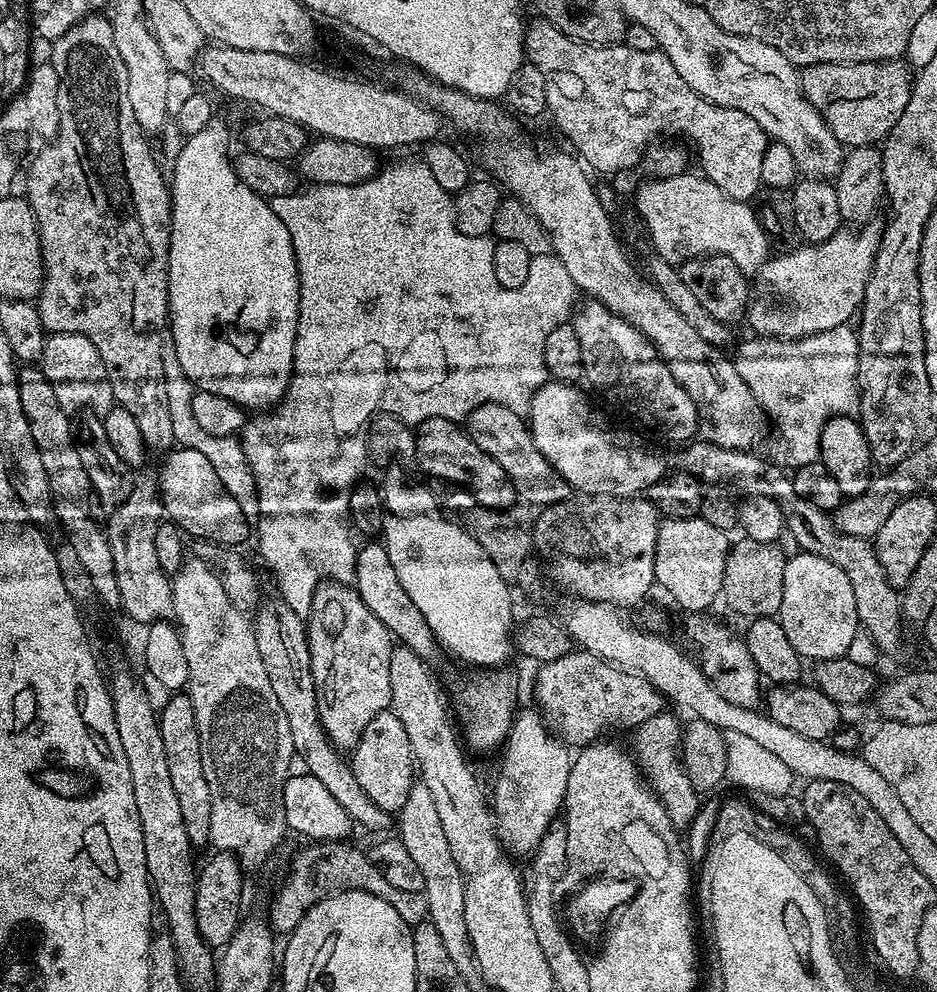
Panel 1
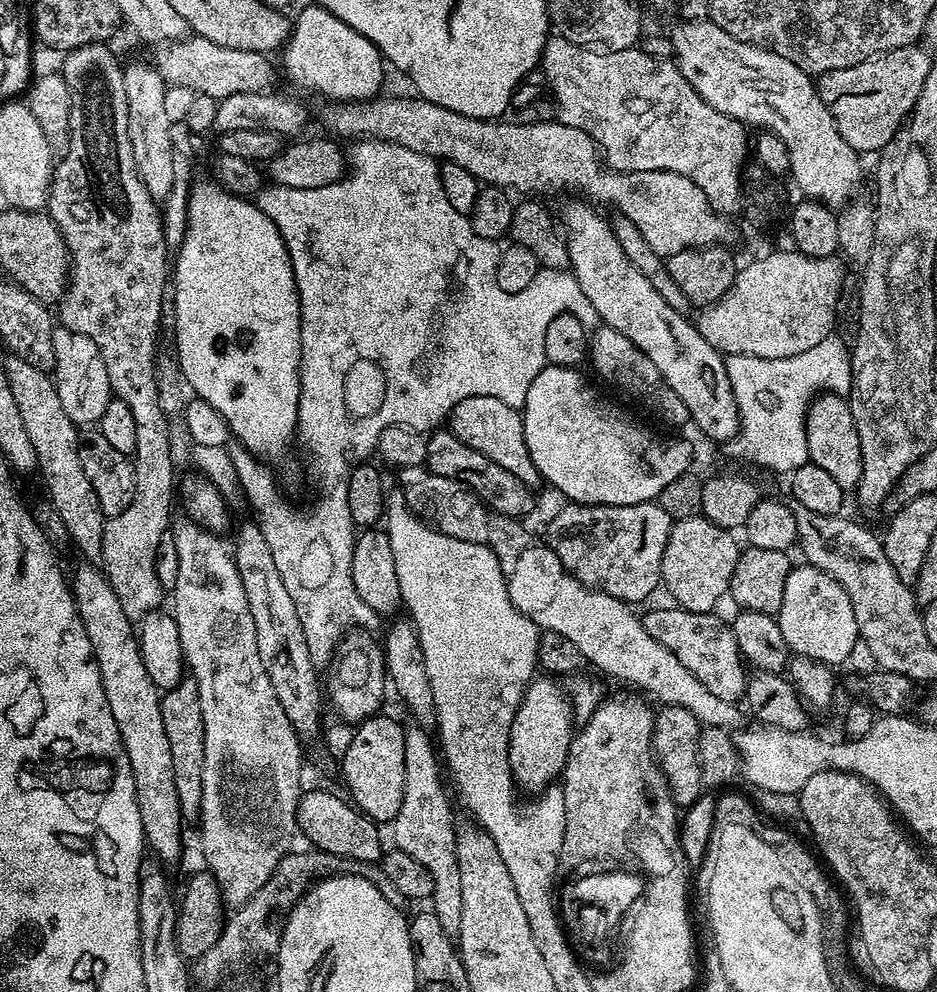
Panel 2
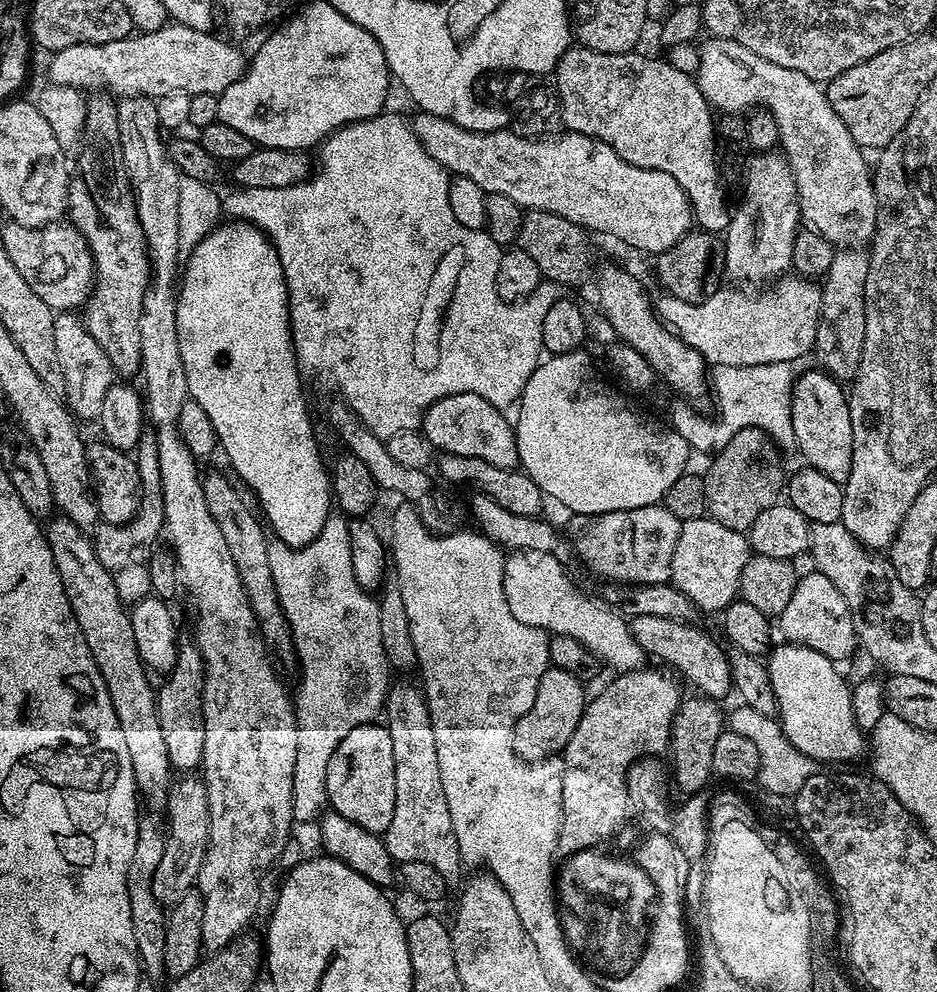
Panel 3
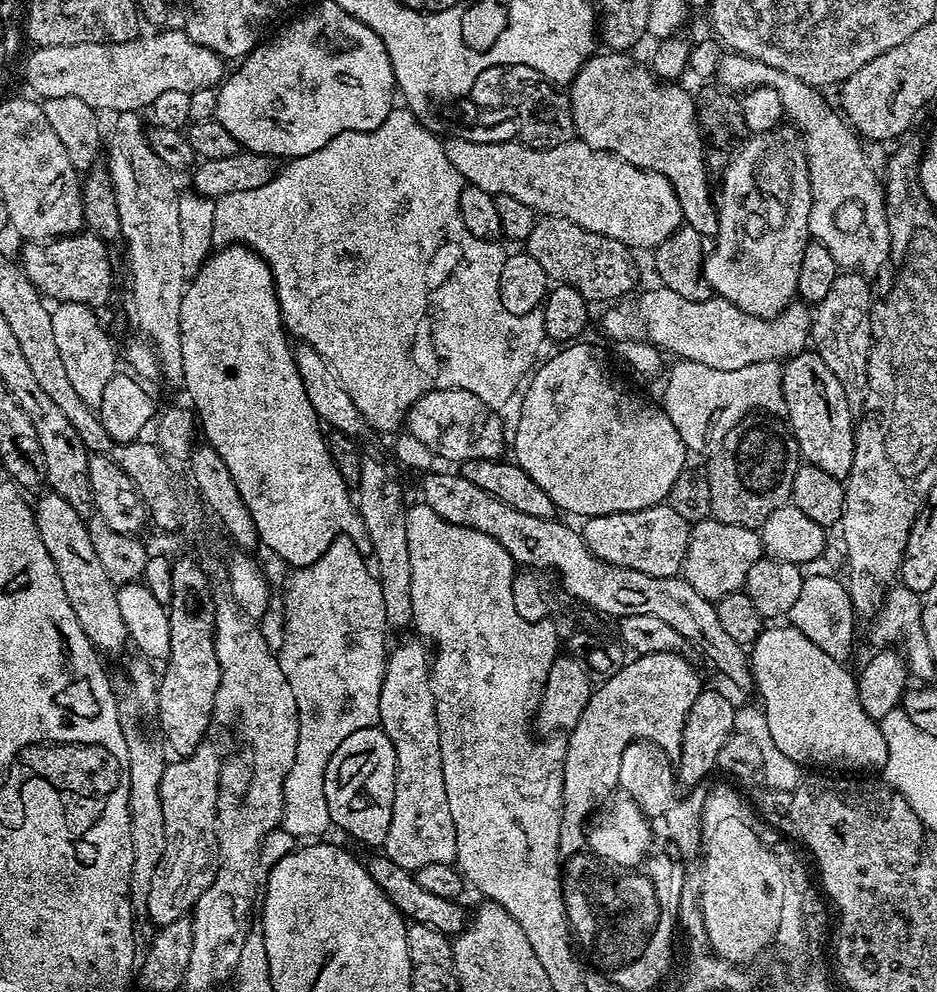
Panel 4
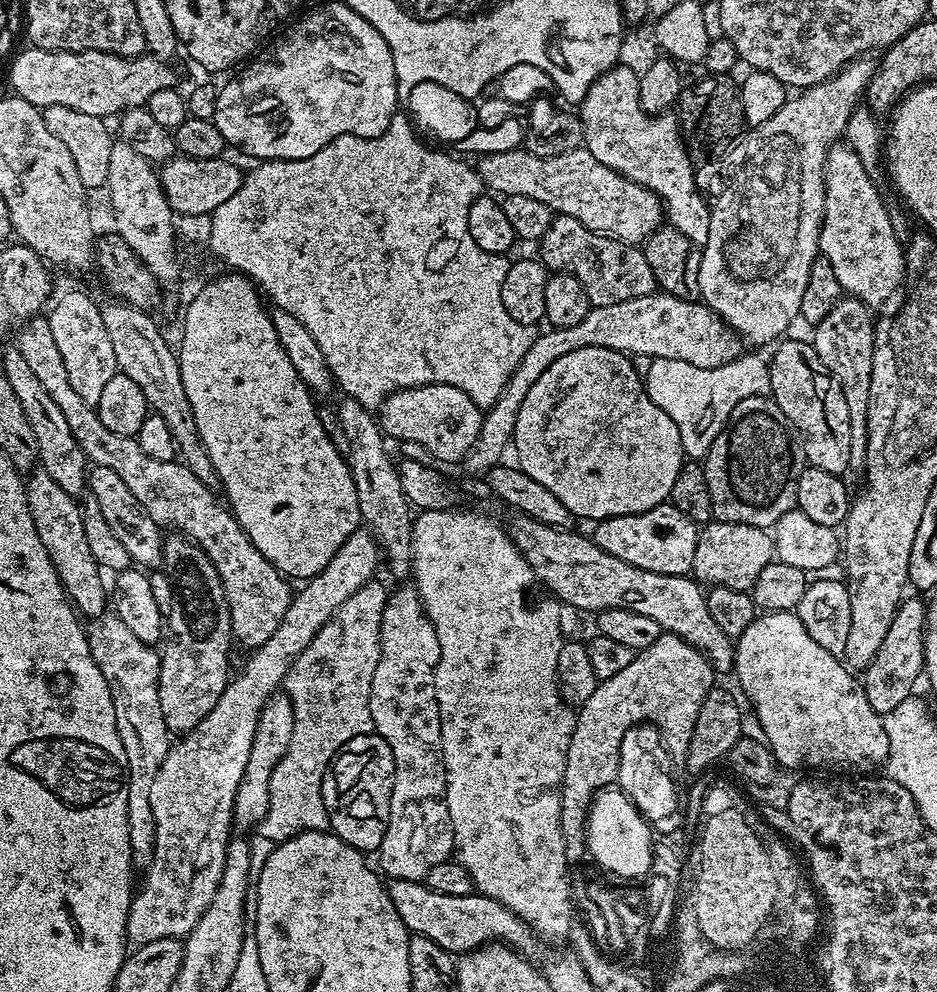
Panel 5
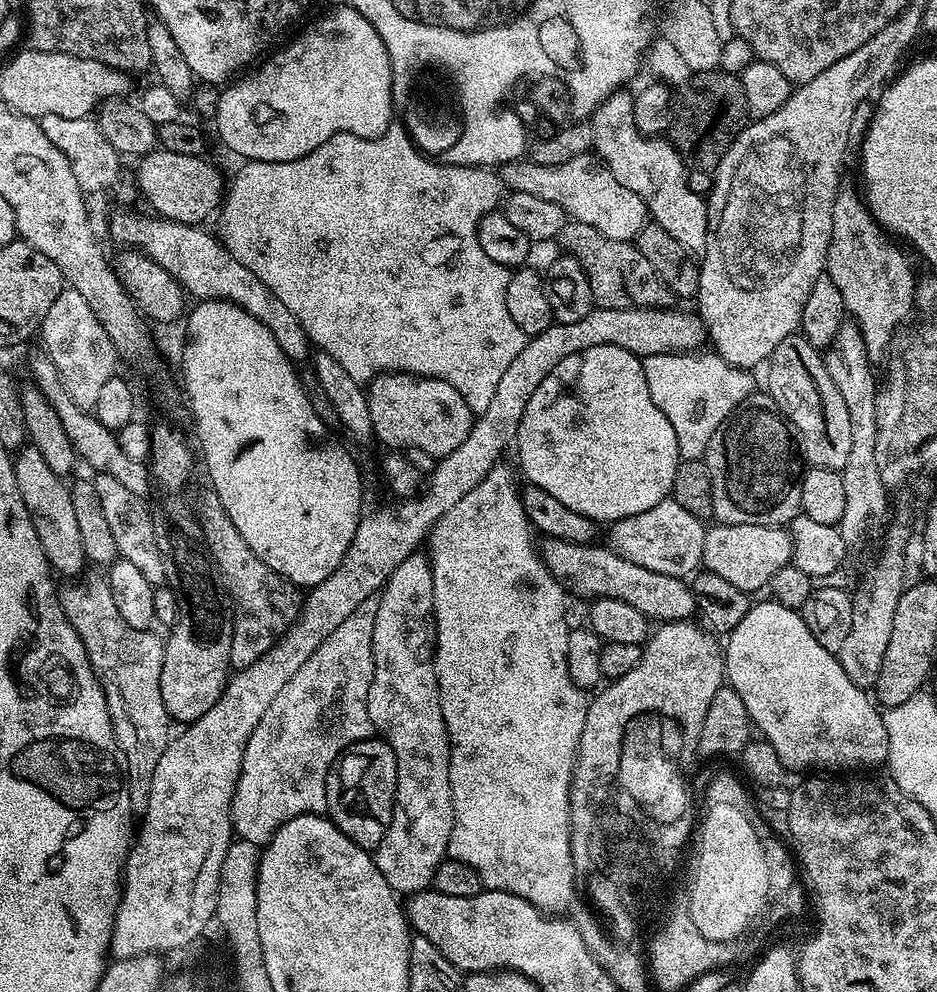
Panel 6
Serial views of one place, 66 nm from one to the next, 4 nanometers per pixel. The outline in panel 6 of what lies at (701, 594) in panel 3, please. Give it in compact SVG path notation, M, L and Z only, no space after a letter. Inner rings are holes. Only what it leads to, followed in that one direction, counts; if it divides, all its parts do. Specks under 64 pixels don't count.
M722 524L709 527L702 546L703 567L726 578L738 590L756 594L759 588L767 589L772 576L778 574L792 559L792 534L787 527L754 526L753 524Z

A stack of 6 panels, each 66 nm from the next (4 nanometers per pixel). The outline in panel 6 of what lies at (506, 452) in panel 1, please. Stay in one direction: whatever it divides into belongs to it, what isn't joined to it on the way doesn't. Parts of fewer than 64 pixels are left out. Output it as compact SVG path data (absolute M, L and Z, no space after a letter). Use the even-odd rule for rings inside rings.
M382 372L372 379L367 385L366 391L375 439L388 444L384 446L392 450L414 447L426 450L427 454L435 458L448 456L454 450L458 450L458 446L462 446L462 442L466 442L466 434L470 434L474 423L474 414L470 410L466 398L462 398L462 394L458 394L458 390L454 390L454 386L450 386L450 382L431 380L428 376L413 376L410 372Z

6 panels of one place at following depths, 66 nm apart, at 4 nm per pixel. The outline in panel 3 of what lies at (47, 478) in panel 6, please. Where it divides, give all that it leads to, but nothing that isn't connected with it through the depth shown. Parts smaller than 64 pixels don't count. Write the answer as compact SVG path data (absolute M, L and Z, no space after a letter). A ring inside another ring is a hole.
M56 514L47 521L46 535L54 554L54 566L58 566L58 578L62 578L62 586L70 602L70 610L74 610L82 638L86 638L86 646L90 646L90 654L106 682L118 726L122 726L137 793L143 803L145 800L152 807L149 809L163 809L168 802L168 790L174 783L174 769L166 754L166 738L162 738L162 726L158 722L157 689L154 684L152 688L148 681L149 673L139 658L129 609L118 598L114 578L110 578L110 574L106 574L106 566L98 562L93 537L85 529L74 526L68 516Z

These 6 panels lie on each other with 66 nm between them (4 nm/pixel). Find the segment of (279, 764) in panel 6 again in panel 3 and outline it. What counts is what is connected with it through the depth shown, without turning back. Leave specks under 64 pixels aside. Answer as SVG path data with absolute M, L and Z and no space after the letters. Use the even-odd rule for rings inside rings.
M332 514L322 530L305 548L291 548L275 538L268 541L272 561L270 570L276 575L276 593L292 631L294 656L300 660L300 697L295 697L294 711L298 729L298 758L293 776L293 818L315 821L328 804L326 770L334 750L354 730L373 723L385 711L388 699L390 665L382 646L380 606L371 591L365 591L354 576L350 554L349 521L343 515Z

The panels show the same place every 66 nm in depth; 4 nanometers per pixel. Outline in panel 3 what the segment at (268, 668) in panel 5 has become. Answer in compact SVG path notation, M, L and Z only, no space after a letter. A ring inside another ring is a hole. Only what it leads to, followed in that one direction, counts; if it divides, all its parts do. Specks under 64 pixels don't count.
M184 774L168 790L166 842L162 862L154 873L154 896L163 906L176 904L197 887L199 868L208 848L207 788L196 774Z

